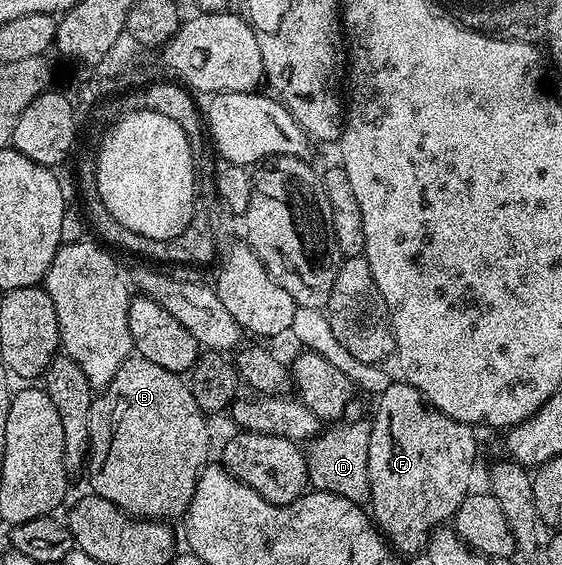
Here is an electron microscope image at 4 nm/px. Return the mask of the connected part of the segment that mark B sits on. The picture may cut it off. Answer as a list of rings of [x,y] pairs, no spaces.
[[[137,354],[131,355],[129,360],[122,363],[112,388],[113,391],[118,391],[118,401],[114,404],[110,449],[94,480],[97,494],[139,517],[158,518],[163,515],[161,512],[185,513],[196,488],[198,473],[207,463],[206,455],[210,452],[207,413],[200,410],[189,383],[179,373],[164,370],[164,366],[156,366],[156,362],[148,362]]]

